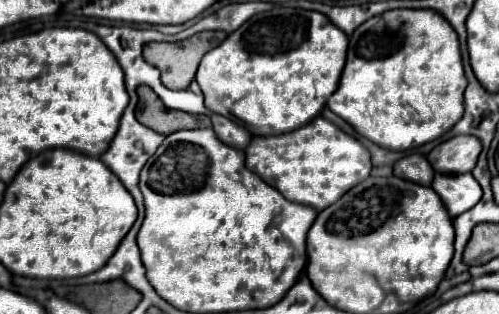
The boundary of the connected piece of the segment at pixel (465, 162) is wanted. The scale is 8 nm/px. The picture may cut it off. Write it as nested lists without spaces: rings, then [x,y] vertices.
[[[456,135],[436,145],[428,153],[428,159],[438,173],[468,173],[474,169],[480,151],[482,143],[478,137]]]

